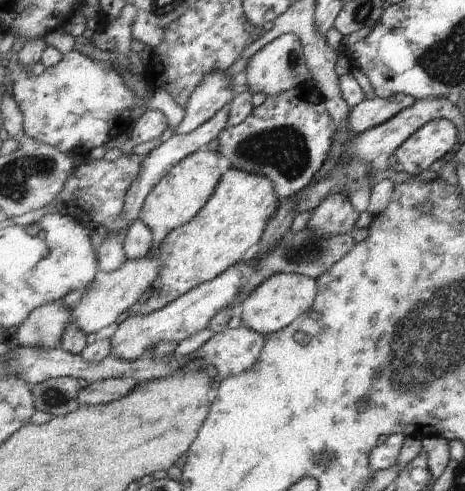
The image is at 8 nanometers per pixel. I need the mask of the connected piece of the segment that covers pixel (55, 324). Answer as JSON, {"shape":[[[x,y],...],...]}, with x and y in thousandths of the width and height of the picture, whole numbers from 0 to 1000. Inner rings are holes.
{"shape":[[[135,609],[101,615],[73,629],[47,664],[39,666],[37,692],[43,705],[129,711],[155,637],[155,627]]]}

